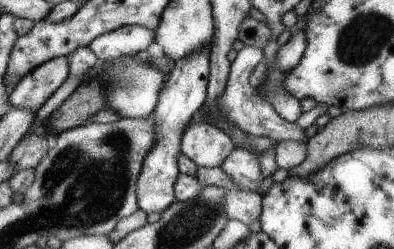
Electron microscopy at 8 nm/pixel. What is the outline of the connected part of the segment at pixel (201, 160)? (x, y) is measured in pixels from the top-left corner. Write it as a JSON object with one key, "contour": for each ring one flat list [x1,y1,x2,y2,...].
{"contour":[[196,123,186,128,180,137,180,148,194,164,206,168,221,166,234,150,231,138,218,127,208,123]]}

